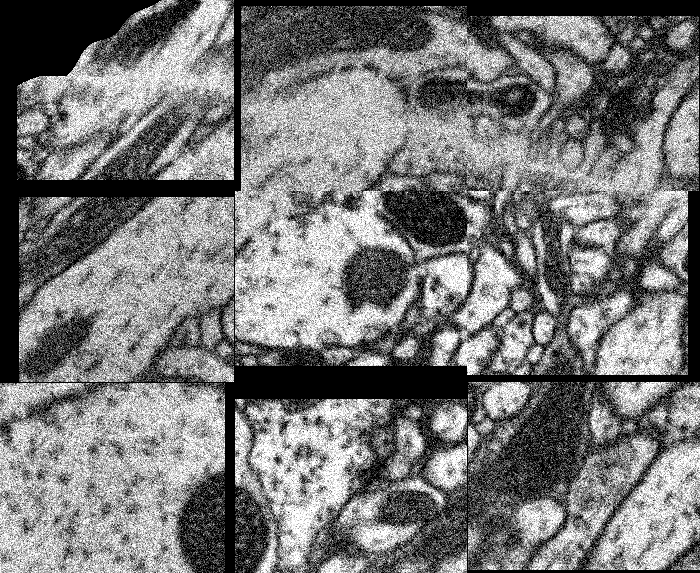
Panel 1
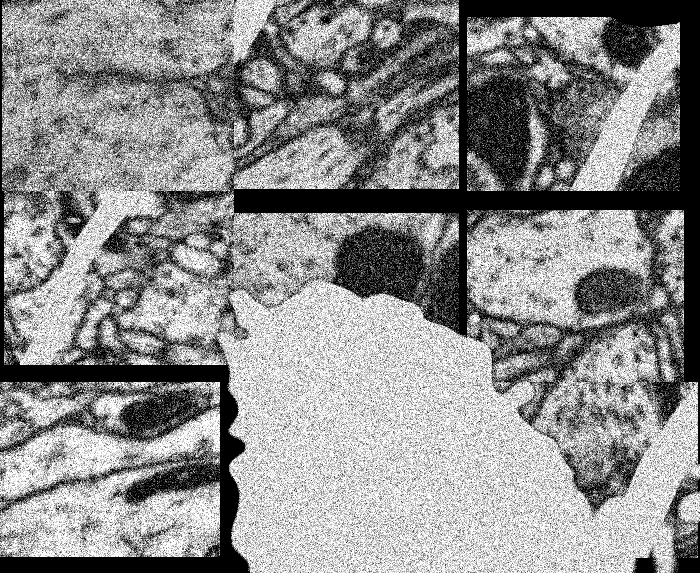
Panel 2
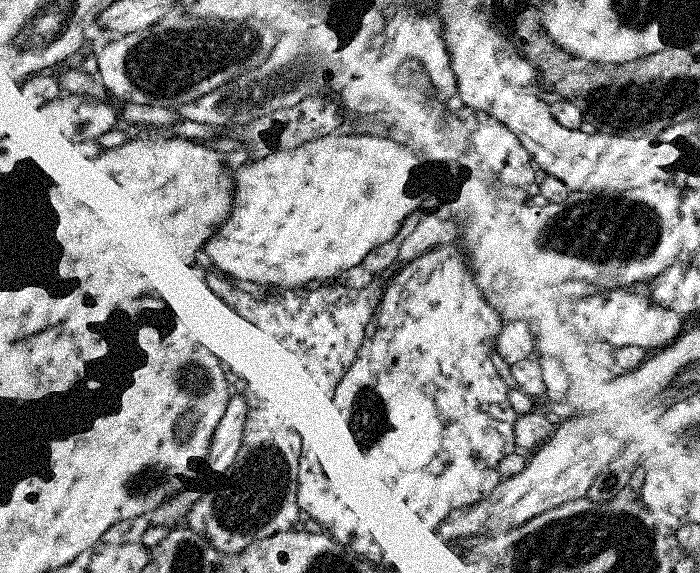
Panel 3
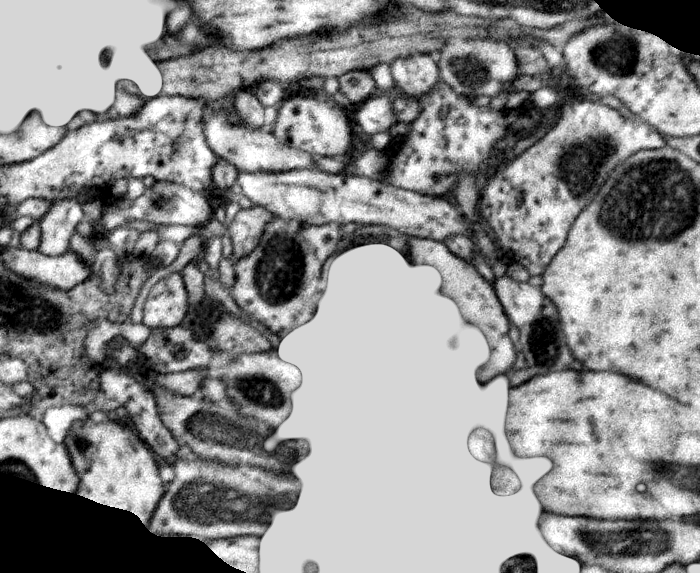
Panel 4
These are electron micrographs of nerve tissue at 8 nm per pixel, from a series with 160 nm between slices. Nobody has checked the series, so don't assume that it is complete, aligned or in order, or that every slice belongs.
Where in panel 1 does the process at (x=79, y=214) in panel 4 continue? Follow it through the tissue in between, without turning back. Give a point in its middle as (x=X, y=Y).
(x=575, y=78)

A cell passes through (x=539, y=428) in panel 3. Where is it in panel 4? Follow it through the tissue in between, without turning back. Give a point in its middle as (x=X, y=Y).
(x=419, y=74)

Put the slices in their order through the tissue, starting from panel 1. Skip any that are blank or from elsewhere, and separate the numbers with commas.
1, 4, 2, 3

